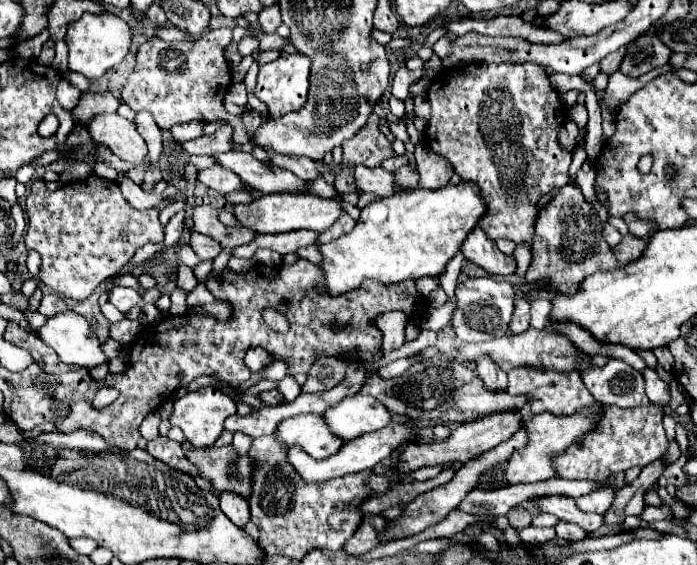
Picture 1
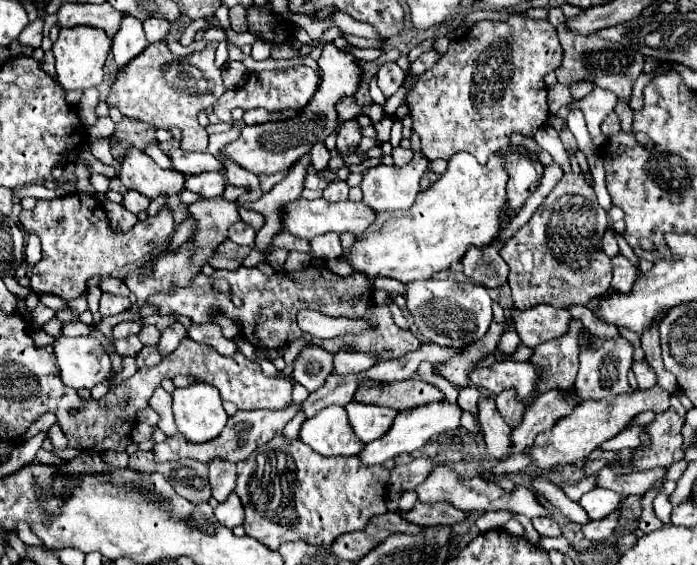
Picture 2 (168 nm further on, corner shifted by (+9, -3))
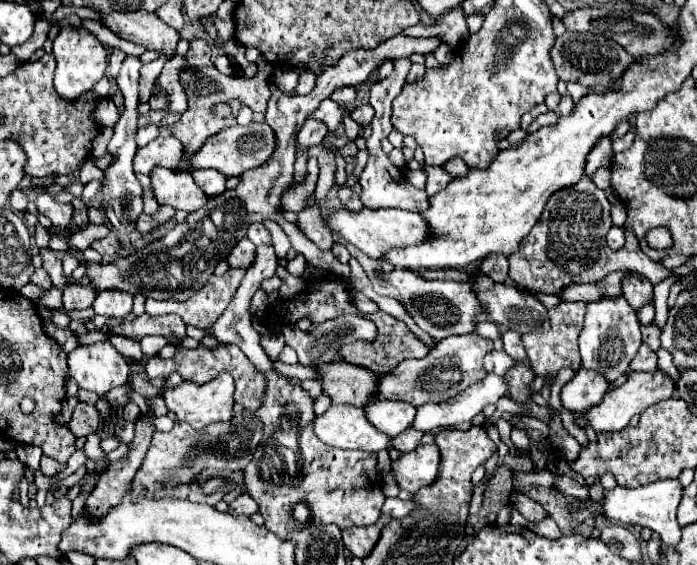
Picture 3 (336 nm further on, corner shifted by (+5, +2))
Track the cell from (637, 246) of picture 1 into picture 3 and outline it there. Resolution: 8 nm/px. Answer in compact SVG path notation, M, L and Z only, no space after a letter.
M633 273L623 281L623 297L631 307L637 311L639 307L647 305L653 301L653 285L645 277Z

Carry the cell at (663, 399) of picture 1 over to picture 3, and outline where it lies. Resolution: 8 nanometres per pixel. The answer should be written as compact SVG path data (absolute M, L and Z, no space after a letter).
M647 343L639 347L635 359L631 361L631 369L633 371L655 371L657 369L657 355Z

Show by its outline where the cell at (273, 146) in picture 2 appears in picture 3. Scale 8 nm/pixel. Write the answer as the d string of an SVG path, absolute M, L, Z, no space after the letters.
M249 123L249 125L233 125L227 131L219 131L219 135L211 135L207 143L191 155L193 169L215 169L225 177L241 177L245 171L263 165L275 149L275 135L267 123Z

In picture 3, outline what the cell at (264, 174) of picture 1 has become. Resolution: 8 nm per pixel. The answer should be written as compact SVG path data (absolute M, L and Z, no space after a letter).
M157 137L145 147L139 147L133 159L133 171L151 175L153 167L177 167L183 157L183 145L175 137Z

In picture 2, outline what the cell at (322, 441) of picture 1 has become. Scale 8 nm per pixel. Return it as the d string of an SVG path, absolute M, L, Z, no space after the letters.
M343 406L323 408L307 418L301 426L299 440L323 456L353 456L363 446L351 430Z

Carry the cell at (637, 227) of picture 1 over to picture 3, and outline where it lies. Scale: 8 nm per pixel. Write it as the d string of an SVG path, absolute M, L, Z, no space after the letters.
M615 199L613 203L611 203L613 207L611 207L611 217L613 217L613 225L623 225L625 223L625 207L623 207L623 203L619 201L619 199Z

